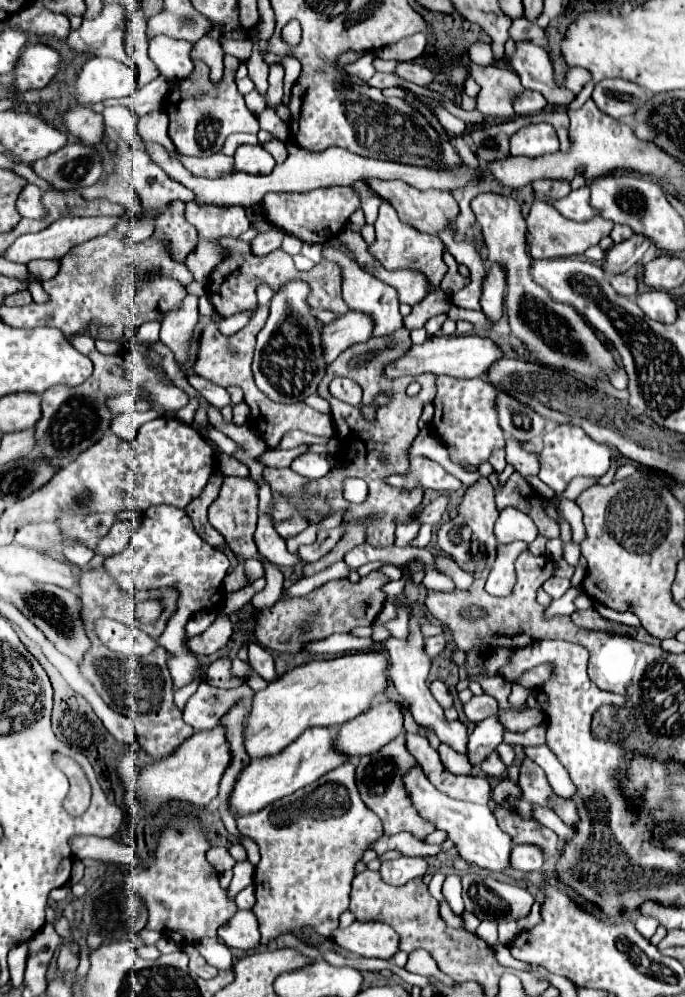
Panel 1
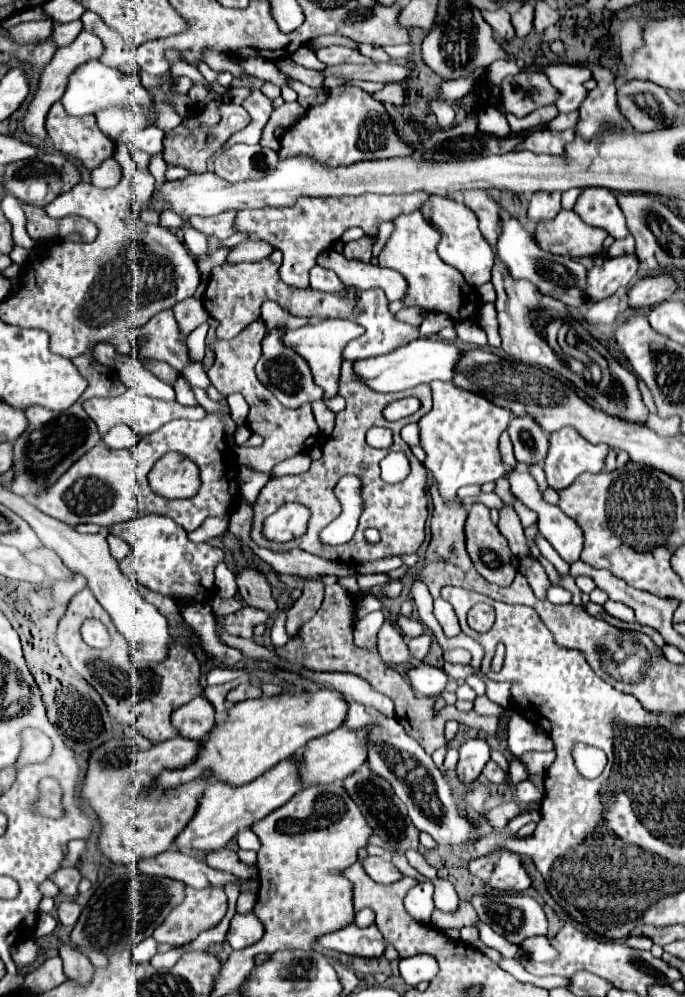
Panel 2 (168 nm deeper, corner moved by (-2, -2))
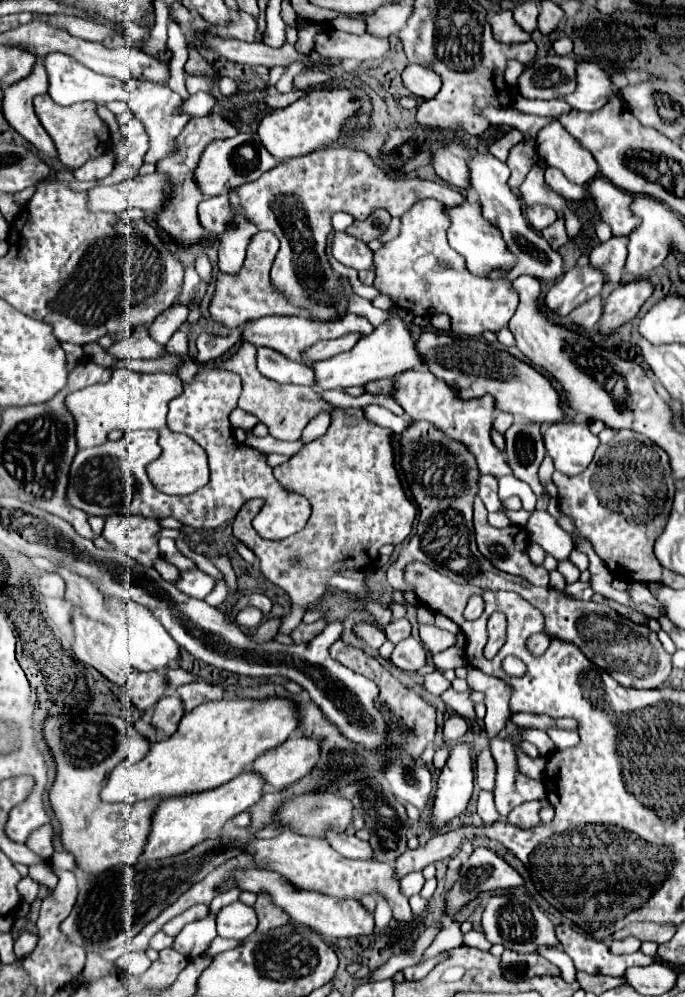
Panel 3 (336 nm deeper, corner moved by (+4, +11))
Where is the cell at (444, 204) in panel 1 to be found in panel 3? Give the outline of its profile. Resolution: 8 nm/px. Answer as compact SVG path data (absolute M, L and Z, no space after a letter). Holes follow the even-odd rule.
M465 200L453 208L445 208L449 220L451 220L451 228L447 232L449 244L453 250L457 250L459 254L465 256L467 260L467 270L473 276L489 276L489 272L497 266L509 268L515 264L515 256L505 248L505 242L499 234L497 228L493 228L483 216L481 216L481 204L479 200Z

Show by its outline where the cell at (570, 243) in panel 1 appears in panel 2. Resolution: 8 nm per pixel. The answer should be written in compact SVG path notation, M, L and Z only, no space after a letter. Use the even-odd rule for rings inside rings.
M561 211L555 219L541 221L535 233L541 249L569 257L599 255L603 251L605 237L605 229L583 223L575 211Z

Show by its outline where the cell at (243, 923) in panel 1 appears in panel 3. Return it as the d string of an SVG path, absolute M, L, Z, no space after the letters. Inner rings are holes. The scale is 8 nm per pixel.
M233 902L219 910L217 932L221 938L245 940L257 928L257 914L251 906L243 902Z

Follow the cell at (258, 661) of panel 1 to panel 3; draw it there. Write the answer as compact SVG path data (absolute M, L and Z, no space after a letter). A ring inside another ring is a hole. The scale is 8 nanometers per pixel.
M182 668L169 670L169 672L167 672L167 680L169 680L173 686L180 686L185 683L193 682L197 678L197 676L195 677L190 672L185 671Z

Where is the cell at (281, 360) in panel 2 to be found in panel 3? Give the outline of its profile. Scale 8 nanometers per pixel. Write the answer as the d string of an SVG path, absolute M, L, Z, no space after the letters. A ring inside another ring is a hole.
M257 348L257 368L265 378L279 384L301 384L313 388L313 370L305 364L291 362L273 348Z

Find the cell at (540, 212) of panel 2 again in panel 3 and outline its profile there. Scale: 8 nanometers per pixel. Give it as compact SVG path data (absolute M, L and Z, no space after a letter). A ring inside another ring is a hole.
M531 204L525 208L525 216L531 222L531 226L535 230L543 230L549 224L553 224L557 220L557 212L551 206L543 206L543 204Z

